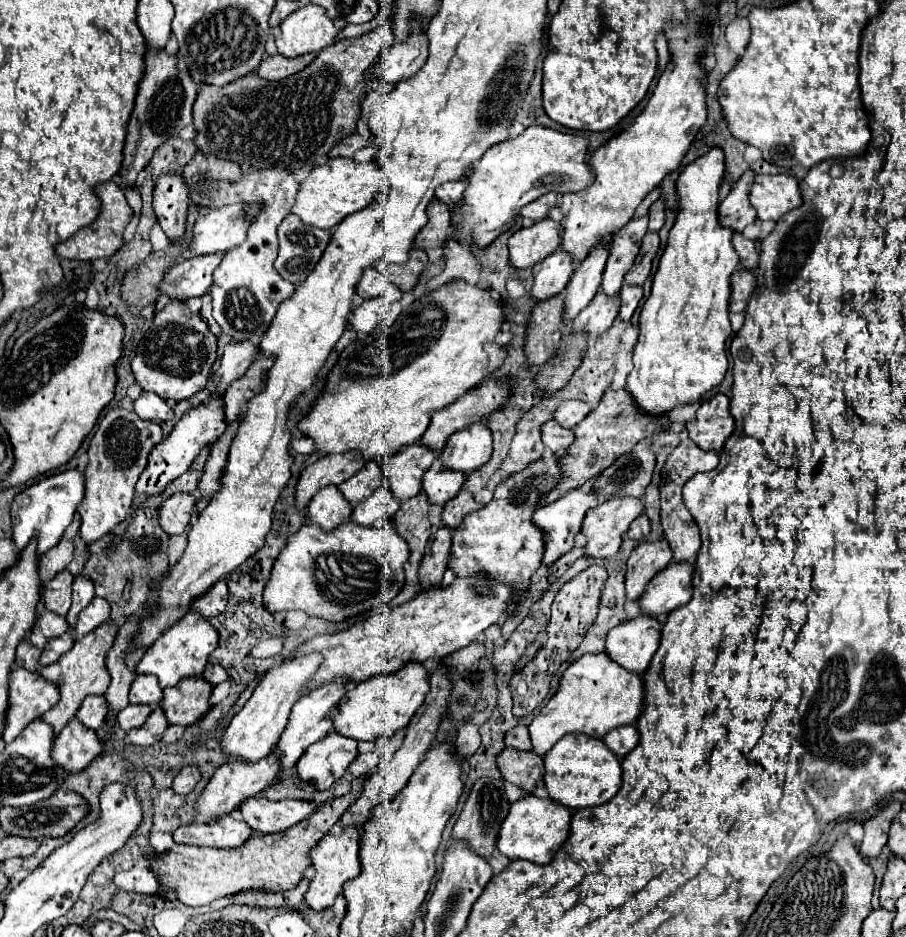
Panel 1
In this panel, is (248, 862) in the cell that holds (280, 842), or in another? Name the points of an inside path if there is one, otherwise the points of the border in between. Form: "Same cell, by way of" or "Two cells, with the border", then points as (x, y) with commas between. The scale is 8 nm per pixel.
Same cell, by way of (264, 853)

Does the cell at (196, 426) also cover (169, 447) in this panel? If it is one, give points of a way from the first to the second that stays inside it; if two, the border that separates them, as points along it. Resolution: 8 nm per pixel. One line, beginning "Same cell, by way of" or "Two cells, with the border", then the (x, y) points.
Same cell, by way of (182, 438)

